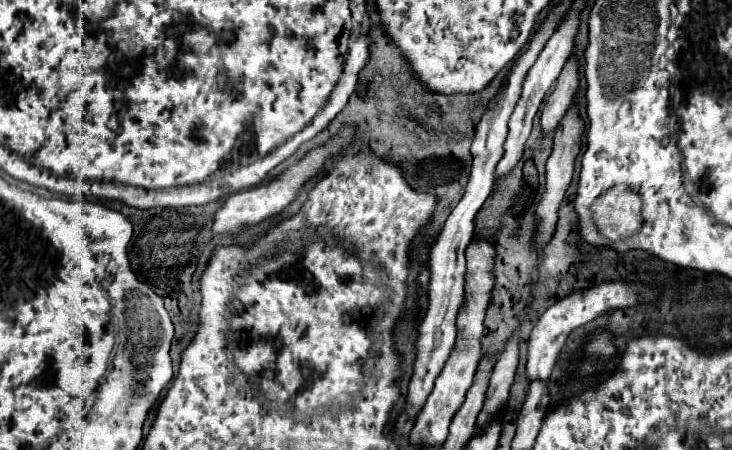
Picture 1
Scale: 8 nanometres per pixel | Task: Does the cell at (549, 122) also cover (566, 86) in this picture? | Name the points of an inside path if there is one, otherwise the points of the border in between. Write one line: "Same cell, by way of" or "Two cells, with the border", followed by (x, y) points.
Same cell, by way of (556, 104)

